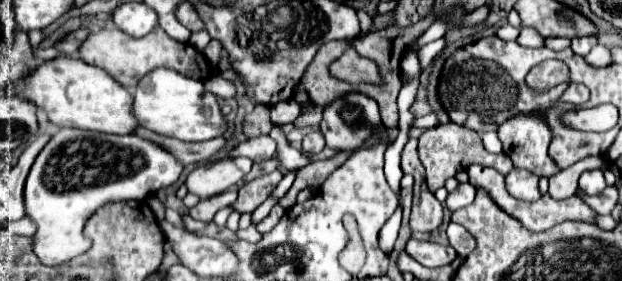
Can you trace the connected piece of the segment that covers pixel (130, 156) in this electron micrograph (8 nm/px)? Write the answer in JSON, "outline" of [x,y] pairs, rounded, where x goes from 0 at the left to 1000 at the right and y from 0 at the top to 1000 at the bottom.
{"outline":[[[100,452],[61,544],[39,665],[42,765],[48,765],[61,801],[61,822],[55,836],[55,900],[71,943],[96,943],[119,922],[145,879],[145,858],[132,836],[132,815],[148,758],[154,758],[167,722],[232,715],[244,680],[283,651],[293,601],[296,587],[277,544],[222,480],[170,480]]]}

